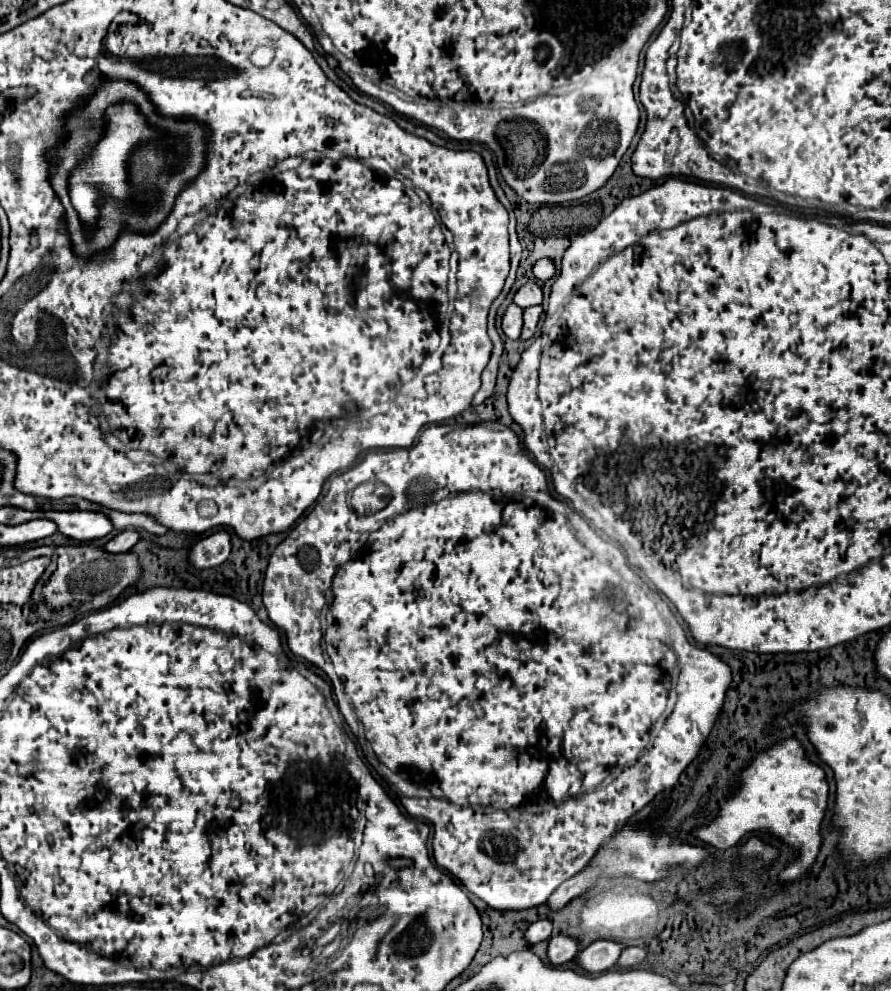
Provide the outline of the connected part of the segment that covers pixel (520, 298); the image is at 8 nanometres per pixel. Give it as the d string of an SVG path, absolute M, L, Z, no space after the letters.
M528 281L526 285L522 285L516 295L514 295L514 303L520 307L532 307L532 305L540 305L542 303L542 287L534 281Z

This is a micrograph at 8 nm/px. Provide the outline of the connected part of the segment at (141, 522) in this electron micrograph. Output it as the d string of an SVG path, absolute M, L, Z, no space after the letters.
M108 509L104 513L114 521L116 529L142 529L154 535L162 535L168 531L166 525L154 521L154 517L146 517L144 513L122 513L118 509Z

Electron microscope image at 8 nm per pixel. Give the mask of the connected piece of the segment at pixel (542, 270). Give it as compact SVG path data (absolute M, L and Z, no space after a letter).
M548 257L540 259L540 261L534 265L534 275L536 275L540 281L550 279L554 273L556 273L556 263L554 263L552 259L548 259Z

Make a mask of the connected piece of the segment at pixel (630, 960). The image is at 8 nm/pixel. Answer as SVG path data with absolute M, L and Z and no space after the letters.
M626 947L626 949L622 951L620 959L618 959L618 965L628 969L628 967L638 965L636 959L644 959L644 957L646 957L646 949L644 949L644 947Z

